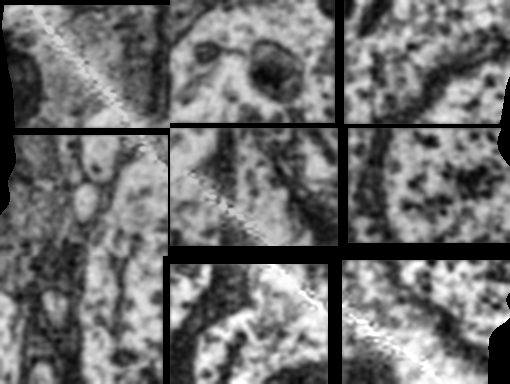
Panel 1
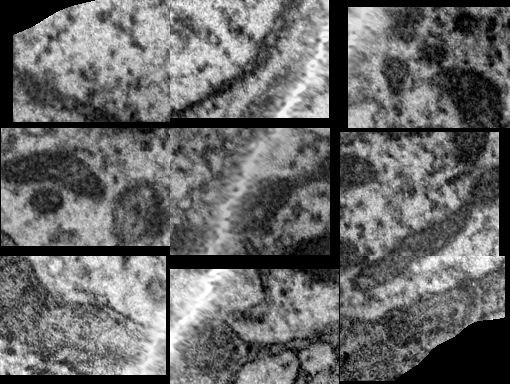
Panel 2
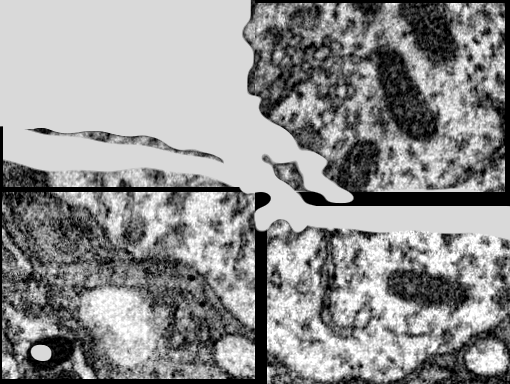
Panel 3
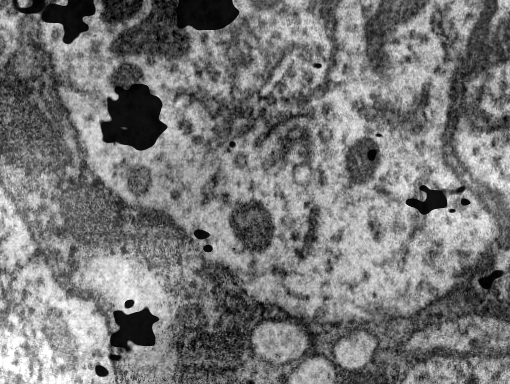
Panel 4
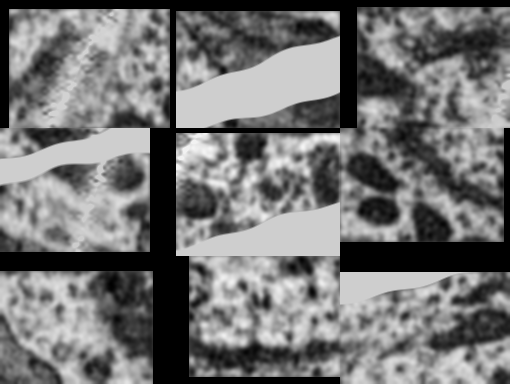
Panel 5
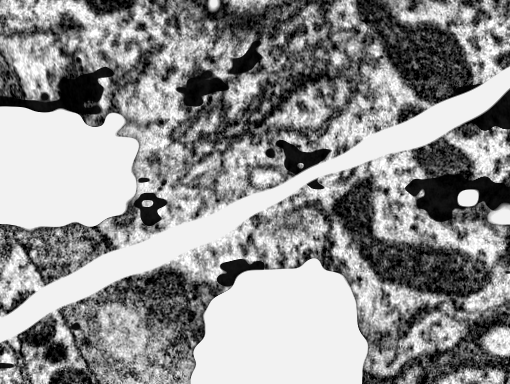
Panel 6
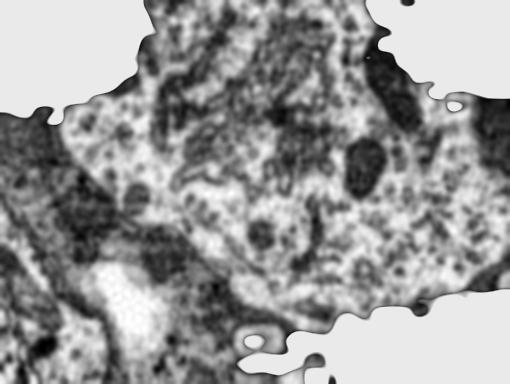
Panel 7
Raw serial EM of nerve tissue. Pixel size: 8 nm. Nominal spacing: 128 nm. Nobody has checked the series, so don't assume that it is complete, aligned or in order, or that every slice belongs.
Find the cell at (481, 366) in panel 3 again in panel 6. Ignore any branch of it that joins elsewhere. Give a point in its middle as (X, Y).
(500, 341)

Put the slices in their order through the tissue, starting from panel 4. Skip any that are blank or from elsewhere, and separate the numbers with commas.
4, 7, 3, 6, 1, 2, 5

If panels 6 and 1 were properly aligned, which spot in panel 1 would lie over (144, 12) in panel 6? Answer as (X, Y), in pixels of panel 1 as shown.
(419, 86)

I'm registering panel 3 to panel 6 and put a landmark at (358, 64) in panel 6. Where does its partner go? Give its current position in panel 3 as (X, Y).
(363, 66)

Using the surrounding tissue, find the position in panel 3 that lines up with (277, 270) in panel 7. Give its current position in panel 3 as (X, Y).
(288, 299)

